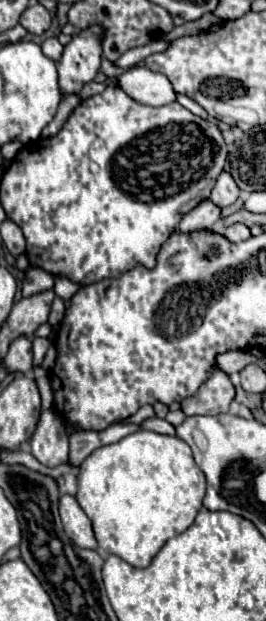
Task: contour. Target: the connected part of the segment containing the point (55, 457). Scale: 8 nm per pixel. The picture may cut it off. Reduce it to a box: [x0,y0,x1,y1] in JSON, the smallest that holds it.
[30,410,68,468]

